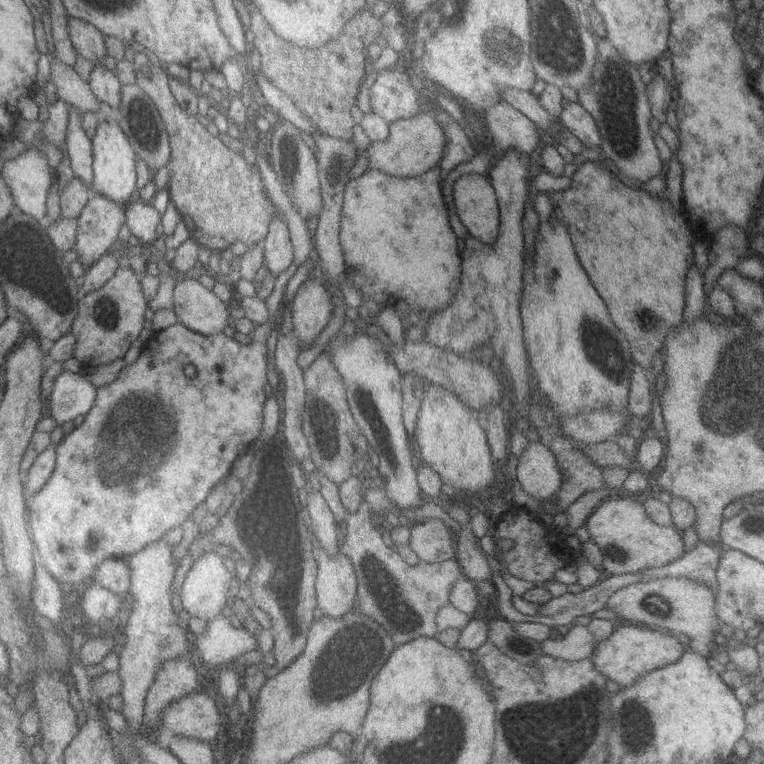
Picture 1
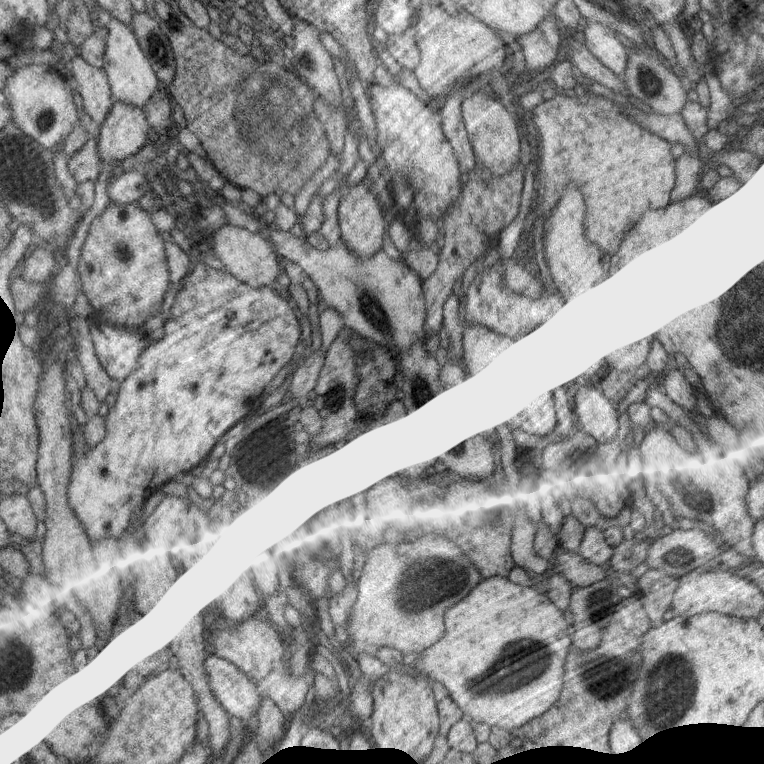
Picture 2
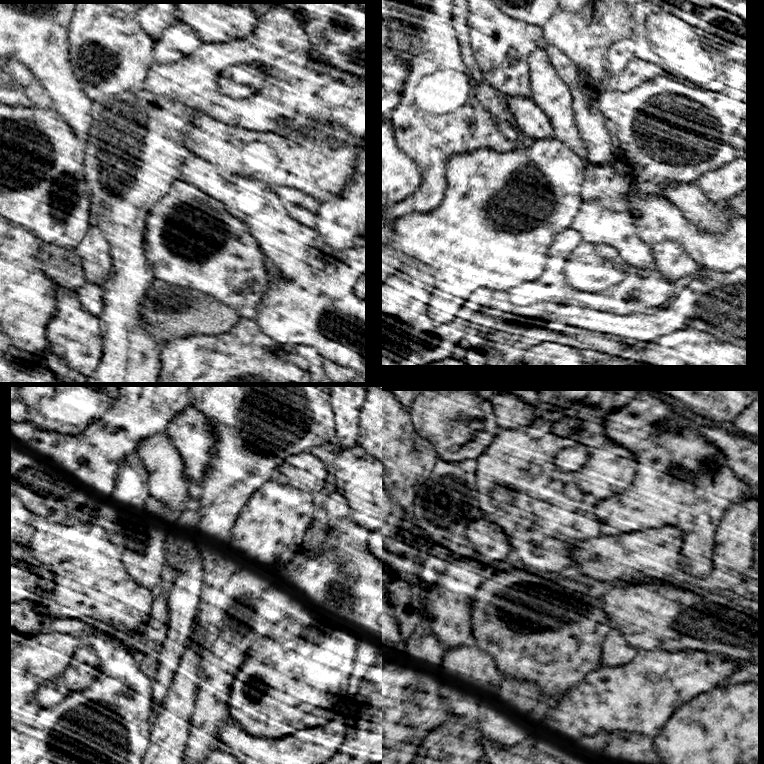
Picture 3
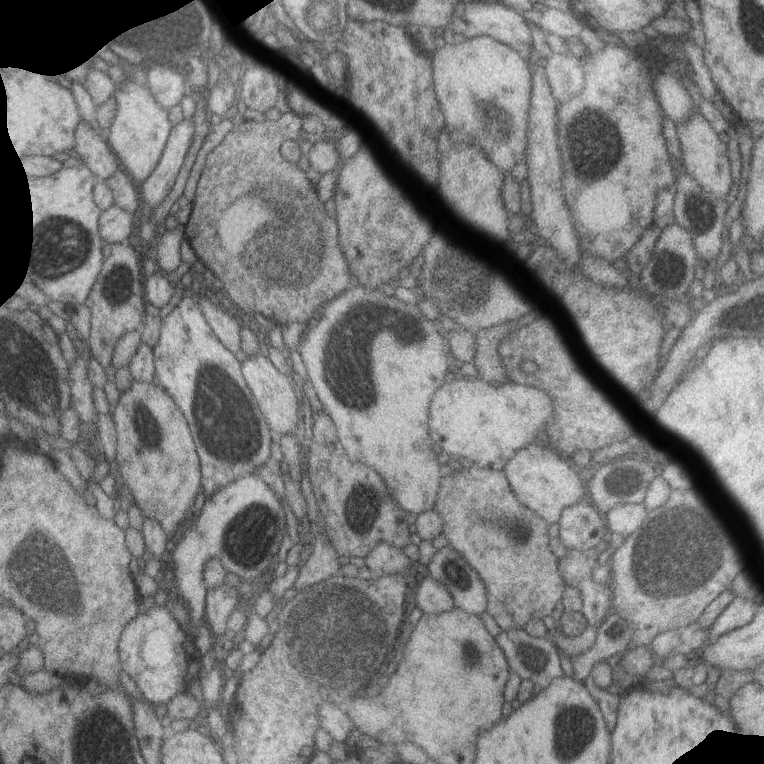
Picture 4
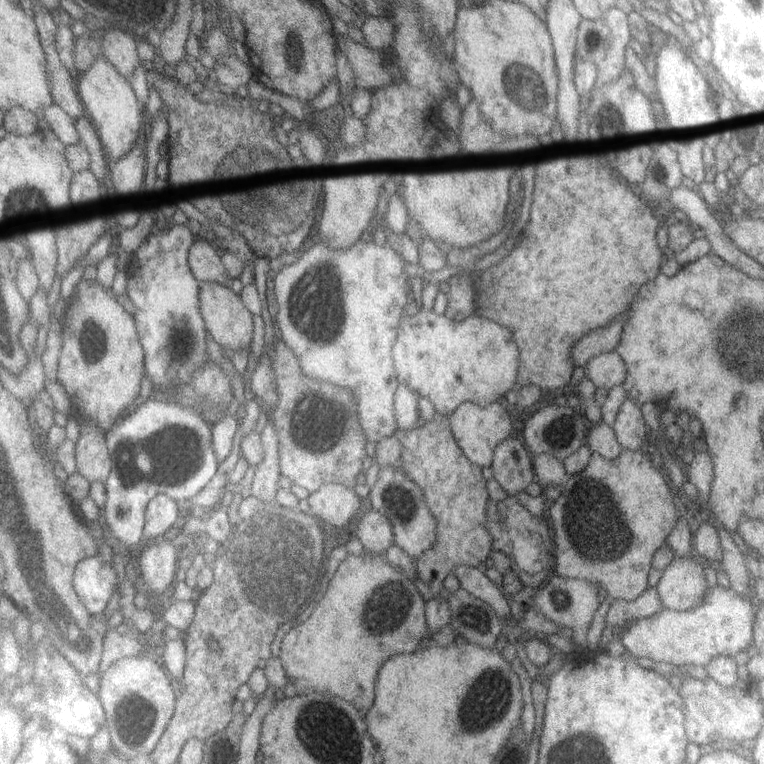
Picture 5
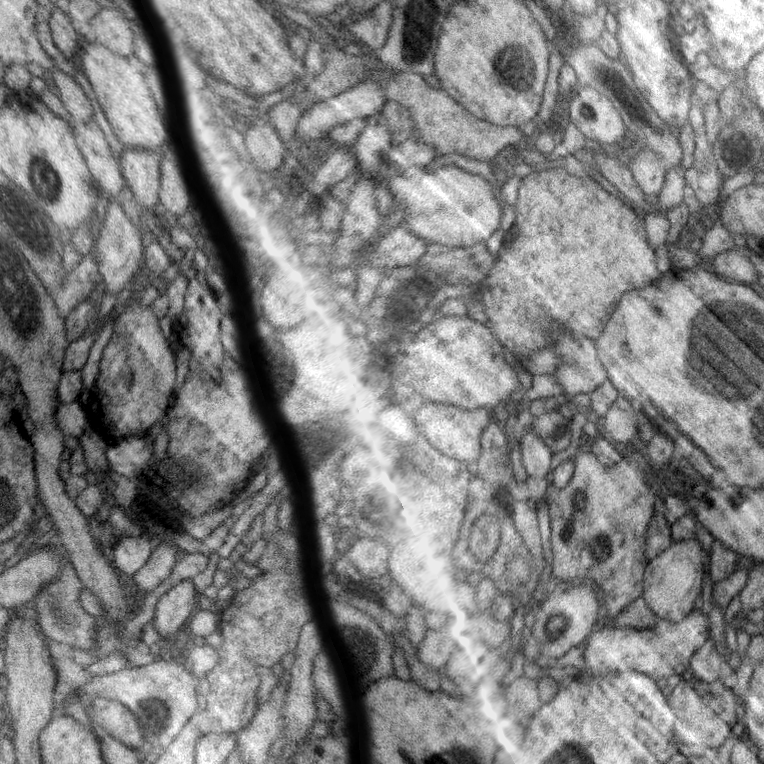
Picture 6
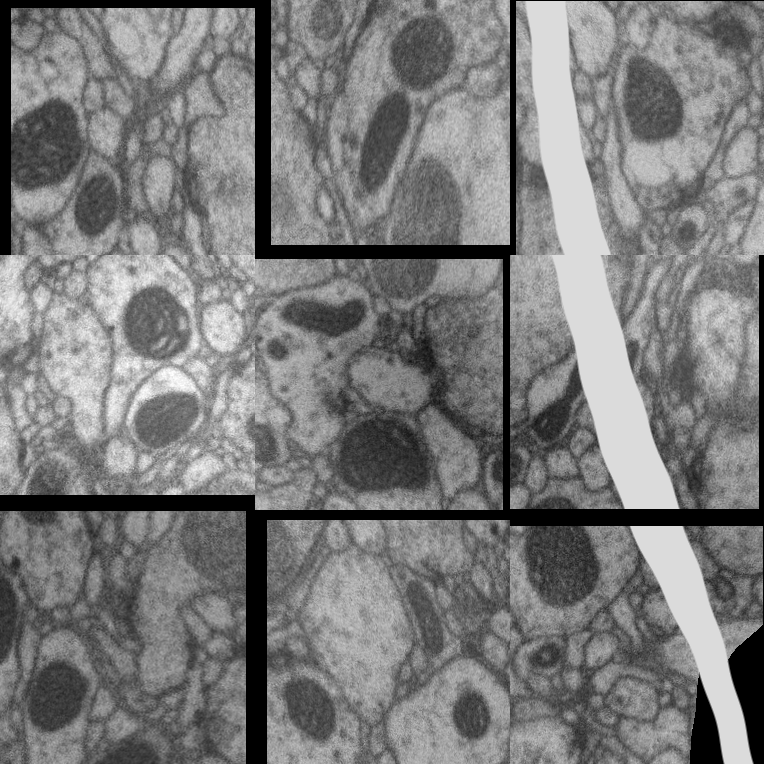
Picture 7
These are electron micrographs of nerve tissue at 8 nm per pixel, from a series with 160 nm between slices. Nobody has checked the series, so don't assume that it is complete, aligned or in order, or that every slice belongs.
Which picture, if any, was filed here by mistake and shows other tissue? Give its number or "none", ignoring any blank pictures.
3

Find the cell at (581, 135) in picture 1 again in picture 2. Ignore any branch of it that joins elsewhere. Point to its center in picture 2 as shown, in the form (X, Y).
(600, 42)

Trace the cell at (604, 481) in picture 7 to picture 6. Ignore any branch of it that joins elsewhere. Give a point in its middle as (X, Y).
(620, 424)

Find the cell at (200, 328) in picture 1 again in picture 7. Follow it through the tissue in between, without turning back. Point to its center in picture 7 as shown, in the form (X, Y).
(224, 326)

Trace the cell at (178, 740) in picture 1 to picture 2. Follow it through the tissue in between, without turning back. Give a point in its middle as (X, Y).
(290, 693)

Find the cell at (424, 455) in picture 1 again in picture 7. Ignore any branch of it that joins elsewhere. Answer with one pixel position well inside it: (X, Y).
(456, 454)

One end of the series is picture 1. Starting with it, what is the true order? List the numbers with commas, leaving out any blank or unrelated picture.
1, 2, 6, 5, 4, 7

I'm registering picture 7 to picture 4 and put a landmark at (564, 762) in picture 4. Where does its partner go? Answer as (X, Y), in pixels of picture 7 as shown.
(454, 747)

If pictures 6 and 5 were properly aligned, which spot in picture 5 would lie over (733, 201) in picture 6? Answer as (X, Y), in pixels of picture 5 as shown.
(748, 183)

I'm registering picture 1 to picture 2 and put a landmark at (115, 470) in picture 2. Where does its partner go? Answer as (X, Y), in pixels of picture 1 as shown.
(65, 512)

